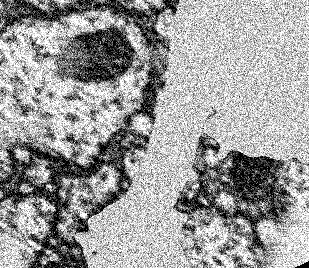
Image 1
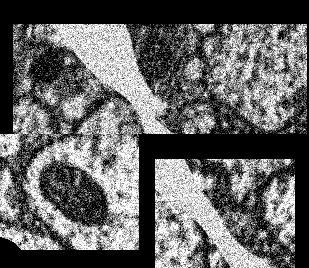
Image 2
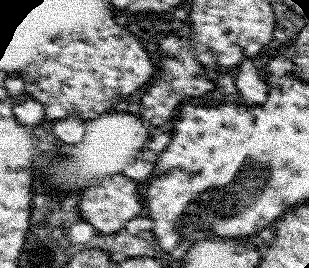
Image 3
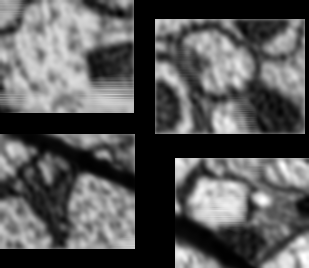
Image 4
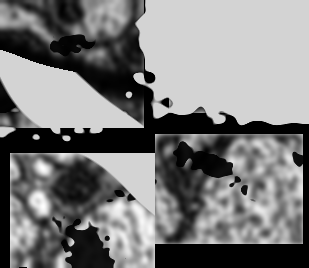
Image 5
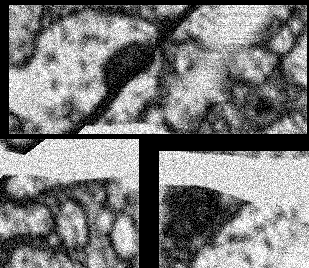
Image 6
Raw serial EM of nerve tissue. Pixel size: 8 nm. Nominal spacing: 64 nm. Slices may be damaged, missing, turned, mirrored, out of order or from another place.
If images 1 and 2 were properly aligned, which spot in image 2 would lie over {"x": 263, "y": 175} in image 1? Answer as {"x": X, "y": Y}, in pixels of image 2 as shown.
{"x": 159, "y": 40}

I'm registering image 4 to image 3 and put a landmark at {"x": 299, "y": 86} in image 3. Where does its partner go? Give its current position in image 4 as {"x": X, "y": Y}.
{"x": 6, "y": 83}

